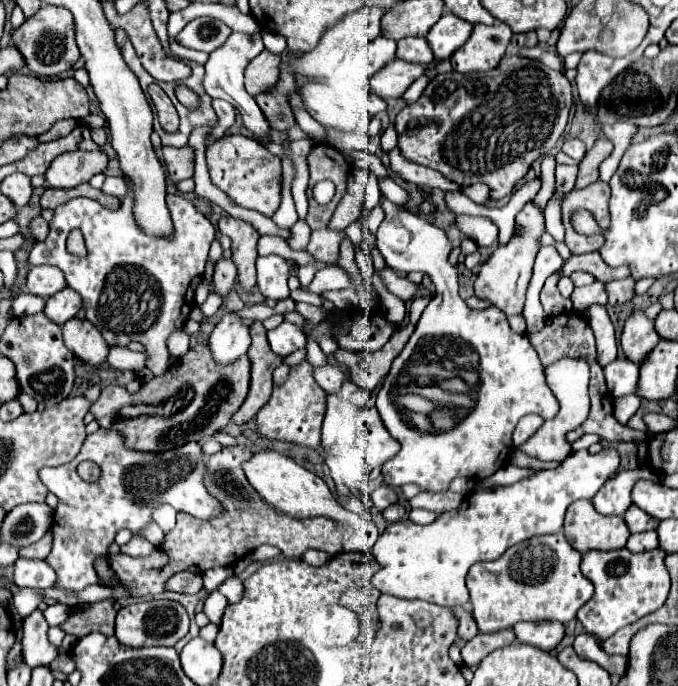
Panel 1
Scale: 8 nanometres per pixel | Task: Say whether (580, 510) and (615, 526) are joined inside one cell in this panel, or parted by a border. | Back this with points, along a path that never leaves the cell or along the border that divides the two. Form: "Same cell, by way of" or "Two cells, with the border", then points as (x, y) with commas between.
Same cell, by way of (597, 517)

